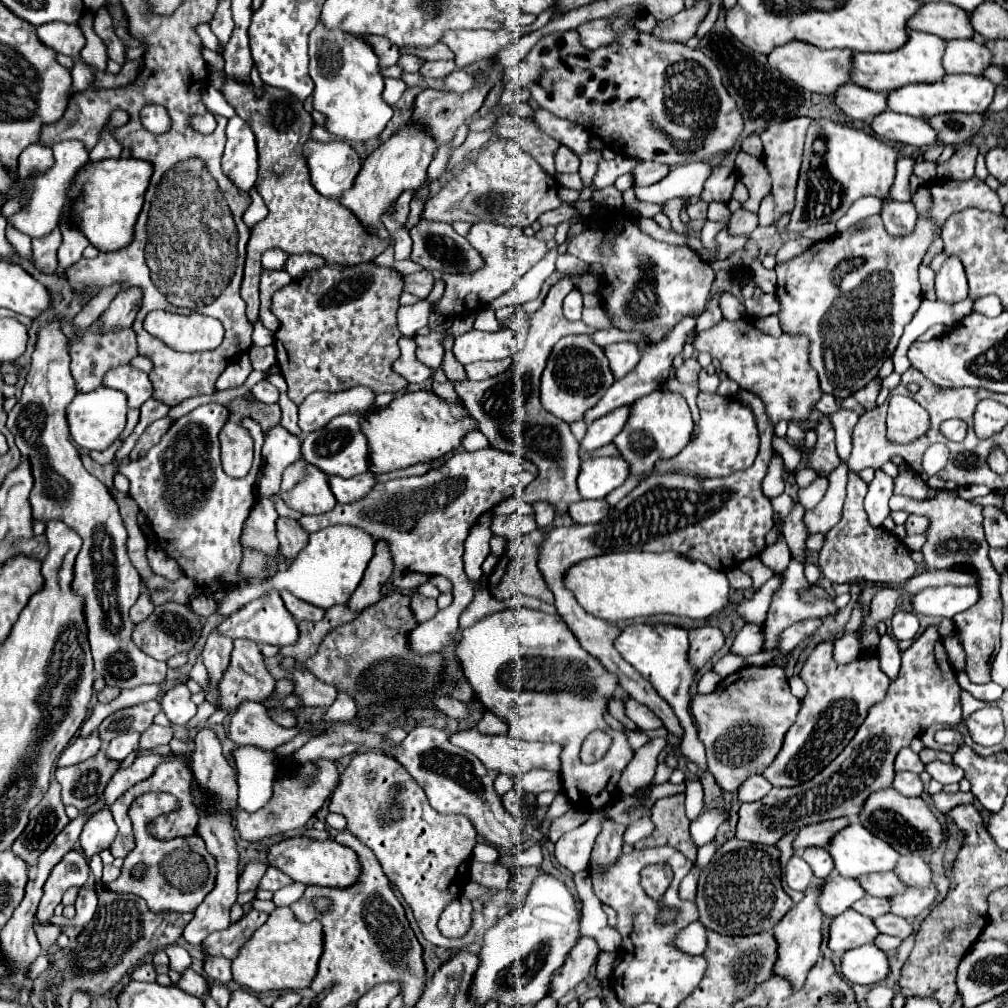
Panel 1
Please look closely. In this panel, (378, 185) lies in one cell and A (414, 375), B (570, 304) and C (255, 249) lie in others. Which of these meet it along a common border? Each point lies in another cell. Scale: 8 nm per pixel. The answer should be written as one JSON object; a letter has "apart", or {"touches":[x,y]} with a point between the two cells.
{"A":"apart","B":"apart","C":{"touches":[356,217]}}

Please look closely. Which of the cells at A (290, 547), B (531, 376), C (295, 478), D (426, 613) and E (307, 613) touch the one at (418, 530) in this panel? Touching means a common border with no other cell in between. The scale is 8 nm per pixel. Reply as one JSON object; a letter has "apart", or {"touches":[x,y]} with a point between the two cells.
{"A":{"touches":[303,527]},"B":{"touches":[521,458]},"C":{"touches":[322,512]},"D":{"touches":[430,618]},"E":"apart"}

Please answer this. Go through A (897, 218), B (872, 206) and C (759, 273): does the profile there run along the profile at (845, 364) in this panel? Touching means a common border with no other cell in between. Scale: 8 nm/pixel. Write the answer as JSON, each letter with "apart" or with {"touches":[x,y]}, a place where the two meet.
{"A":{"touches":[893,235]},"B":{"touches":[868,216]},"C":{"touches":[776,280]}}

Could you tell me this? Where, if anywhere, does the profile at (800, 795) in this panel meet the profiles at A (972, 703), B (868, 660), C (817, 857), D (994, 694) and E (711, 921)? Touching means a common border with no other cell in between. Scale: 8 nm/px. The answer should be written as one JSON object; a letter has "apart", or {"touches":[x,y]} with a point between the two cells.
{"A":{"touches":[961,705]},"B":{"touches":[843,749]},"C":"apart","D":{"touches":[958,681]},"E":{"touches":[754,842]}}

